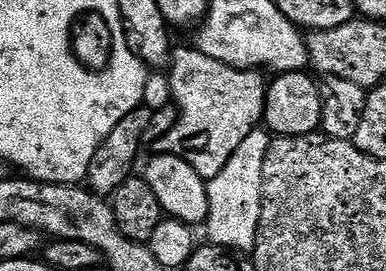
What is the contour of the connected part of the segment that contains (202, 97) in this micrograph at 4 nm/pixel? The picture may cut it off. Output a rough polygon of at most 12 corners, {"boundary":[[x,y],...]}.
{"boundary":[[198,49],[169,64],[153,144],[204,181],[263,123],[268,80]]}

